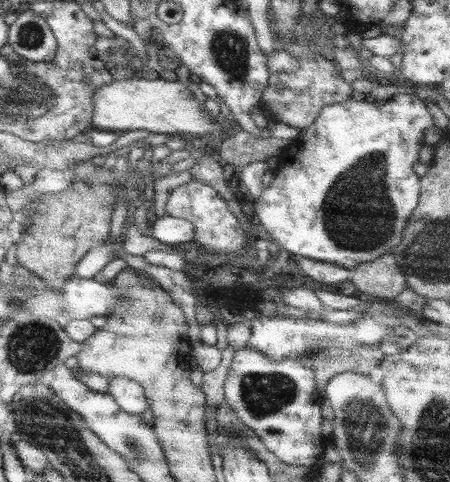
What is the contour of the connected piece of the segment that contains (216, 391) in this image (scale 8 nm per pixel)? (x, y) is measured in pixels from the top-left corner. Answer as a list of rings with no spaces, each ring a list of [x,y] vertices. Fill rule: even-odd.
[[[227,346],[222,350],[219,365],[202,376],[200,390],[204,397],[204,408],[207,411],[215,411],[224,402],[222,386],[231,365],[233,353],[233,348]]]

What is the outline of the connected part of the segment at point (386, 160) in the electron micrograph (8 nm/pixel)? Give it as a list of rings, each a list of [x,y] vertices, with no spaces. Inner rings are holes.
[[[396,93],[377,106],[349,98],[319,109],[313,122],[277,155],[279,164],[271,182],[254,199],[258,226],[279,248],[295,256],[339,264],[347,270],[389,252],[401,240],[401,228],[419,194],[419,178],[411,166],[423,145],[423,130],[432,125],[423,99],[422,93]]]

